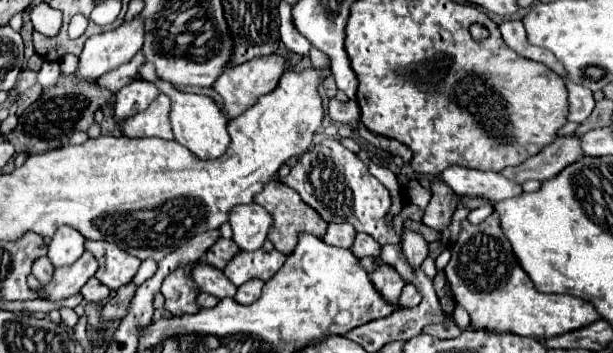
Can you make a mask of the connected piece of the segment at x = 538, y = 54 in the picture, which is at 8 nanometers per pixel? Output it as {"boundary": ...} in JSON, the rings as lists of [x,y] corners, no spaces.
{"boundary":[[[502,20],[500,22],[500,32],[502,32],[502,38],[504,42],[514,50],[518,52],[520,56],[524,58],[530,58],[530,60],[536,60],[536,62],[542,62],[546,64],[548,68],[552,68],[556,74],[566,74],[562,64],[556,62],[554,54],[550,54],[546,48],[538,48],[538,46],[532,46],[528,44],[526,40],[526,32],[524,32],[524,26],[520,20]]]}

